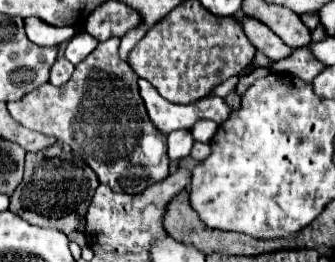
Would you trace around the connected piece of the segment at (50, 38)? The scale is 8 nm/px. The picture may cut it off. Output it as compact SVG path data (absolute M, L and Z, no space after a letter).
M26 18L24 28L26 28L26 36L42 48L60 46L60 44L68 42L78 32L78 26L56 28L56 26L50 26L50 24L42 24L42 20L38 20L38 18Z

